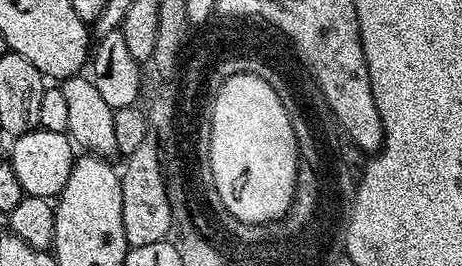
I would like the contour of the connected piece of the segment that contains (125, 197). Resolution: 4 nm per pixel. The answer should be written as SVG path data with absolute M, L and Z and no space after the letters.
M149 138L123 161L120 185L122 186L122 230L126 232L129 248L150 246L150 242L168 240L172 228L172 204L168 201L166 172L160 169L162 152L157 141Z

